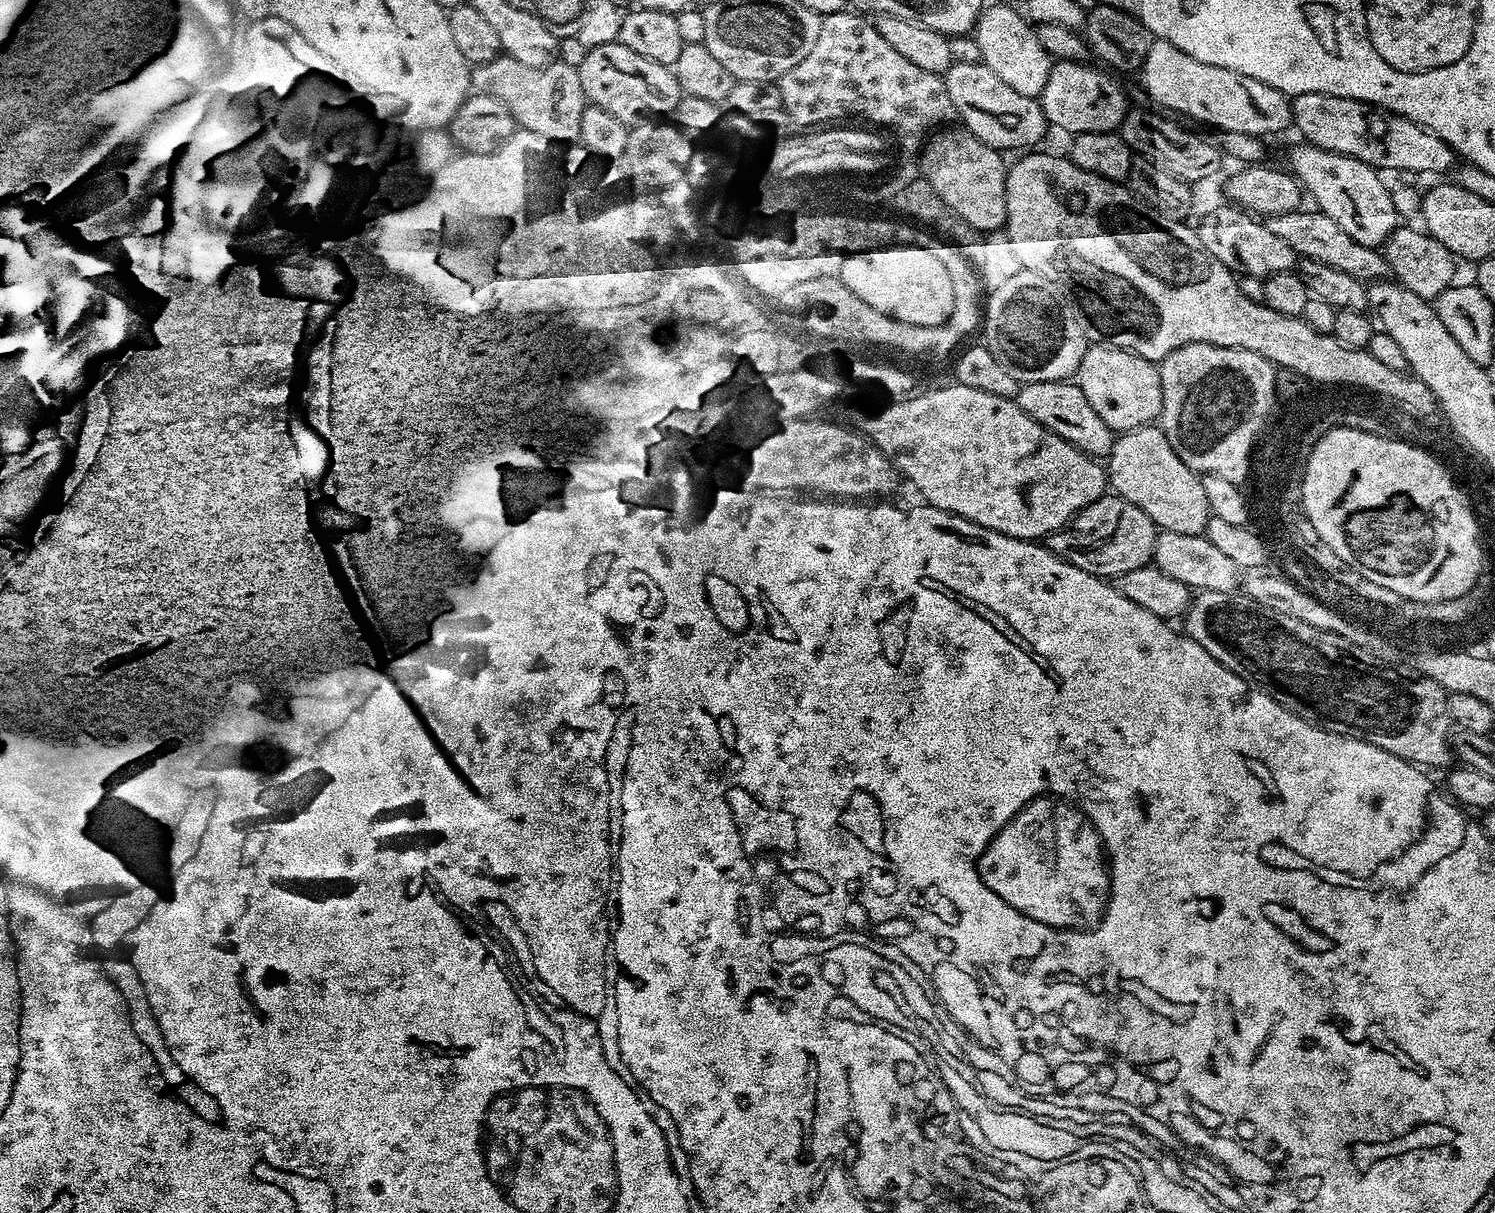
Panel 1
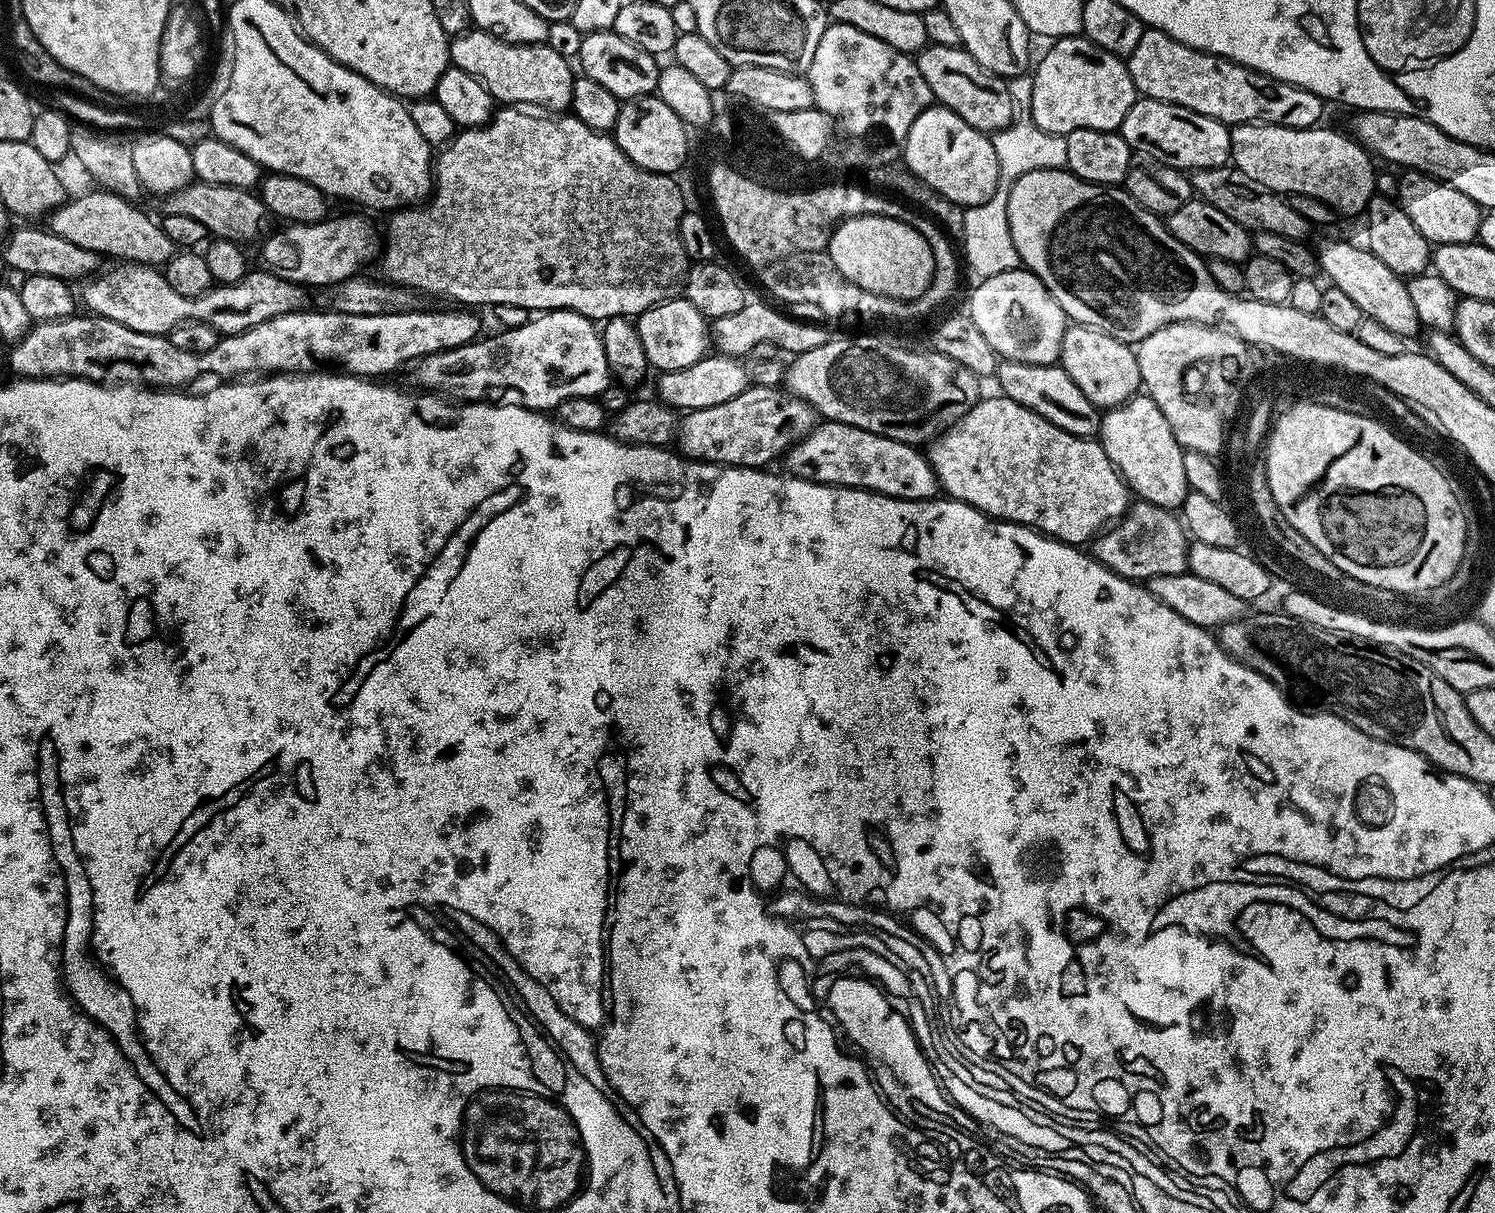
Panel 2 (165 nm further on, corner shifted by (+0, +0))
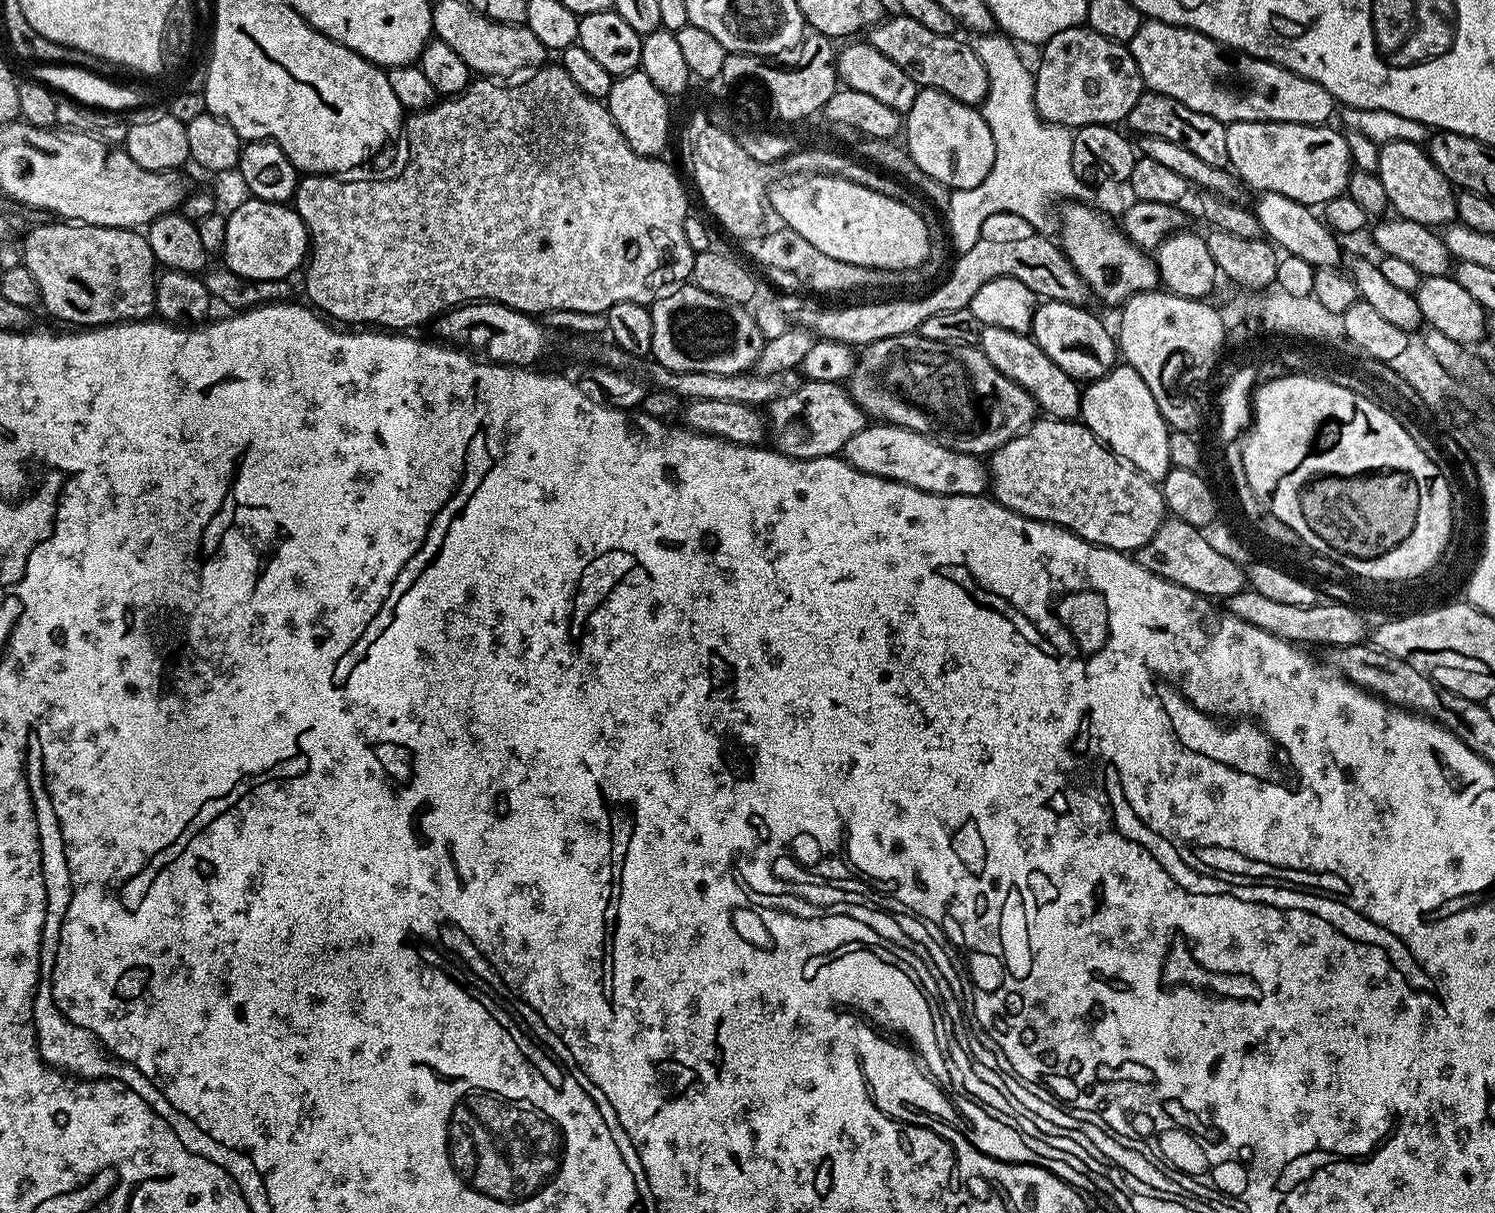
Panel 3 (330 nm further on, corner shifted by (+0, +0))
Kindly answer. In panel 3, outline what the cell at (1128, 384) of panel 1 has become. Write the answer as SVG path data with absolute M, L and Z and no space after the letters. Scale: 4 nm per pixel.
M1044 300L1037 303L1036 313L1032 319L1030 333L1036 344L1044 351L1046 358L1077 382L1091 382L1102 378L1111 368L1118 364L1118 344L1108 333L1108 328L1087 307L1079 304L1067 304L1057 300Z

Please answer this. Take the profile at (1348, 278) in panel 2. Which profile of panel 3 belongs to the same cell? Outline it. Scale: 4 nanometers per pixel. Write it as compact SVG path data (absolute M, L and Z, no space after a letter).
M1265 192L1259 199L1260 201L1254 204L1254 211L1260 223L1261 233L1271 240L1277 249L1283 250L1289 256L1297 256L1310 262L1315 269L1334 268L1341 263L1341 241L1317 213L1316 216L1312 213L1315 211L1309 205L1299 204L1273 192Z

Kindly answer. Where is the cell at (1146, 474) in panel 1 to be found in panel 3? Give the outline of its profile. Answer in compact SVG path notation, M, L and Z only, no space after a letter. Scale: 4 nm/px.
M1121 363L1102 378L1083 385L1079 419L1125 464L1149 480L1163 482L1171 470L1169 426L1158 410L1158 402L1154 402L1154 394L1150 394L1150 386L1128 364Z

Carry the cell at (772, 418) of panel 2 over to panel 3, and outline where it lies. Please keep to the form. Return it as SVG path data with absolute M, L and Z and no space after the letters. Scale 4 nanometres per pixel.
M817 380L797 383L792 391L773 400L767 405L766 419L775 451L795 460L813 460L843 453L846 442L866 427L864 411L853 402L852 393L843 383Z

